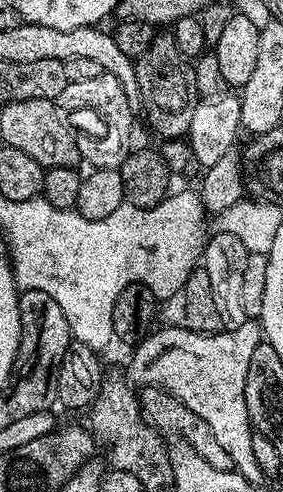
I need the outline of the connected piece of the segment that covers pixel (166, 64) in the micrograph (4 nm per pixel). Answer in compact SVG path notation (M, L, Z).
M157 32L154 33L151 40L151 48L147 48L147 52L143 52L143 56L136 59L135 63L138 88L141 90L140 101L143 103L143 109L145 108L146 112L149 113L150 128L161 137L161 140L184 139L191 128L191 116L199 101L195 72L190 59L183 57L179 48L175 48L172 33Z

